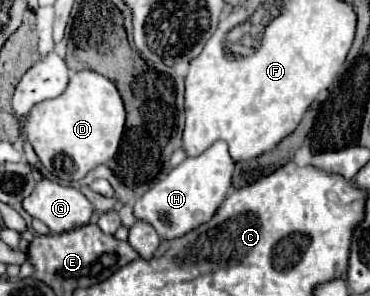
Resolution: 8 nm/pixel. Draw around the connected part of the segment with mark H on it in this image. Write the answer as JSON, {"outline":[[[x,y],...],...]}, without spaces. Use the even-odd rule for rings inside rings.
{"outline":[[[225,141],[213,143],[207,151],[197,157],[187,157],[181,165],[177,165],[165,179],[157,181],[135,205],[133,215],[139,221],[147,221],[155,227],[161,239],[177,239],[185,233],[197,229],[213,217],[217,207],[223,203],[227,191],[231,189],[233,175],[233,159],[229,157],[229,149]]]}

